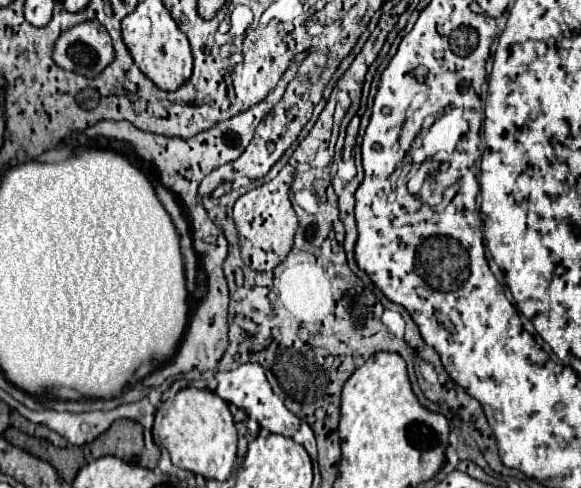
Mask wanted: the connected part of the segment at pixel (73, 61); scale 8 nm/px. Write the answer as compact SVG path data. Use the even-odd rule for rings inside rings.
M83 21L59 35L53 49L53 61L85 77L99 75L113 59L113 45L107 29L99 21Z

